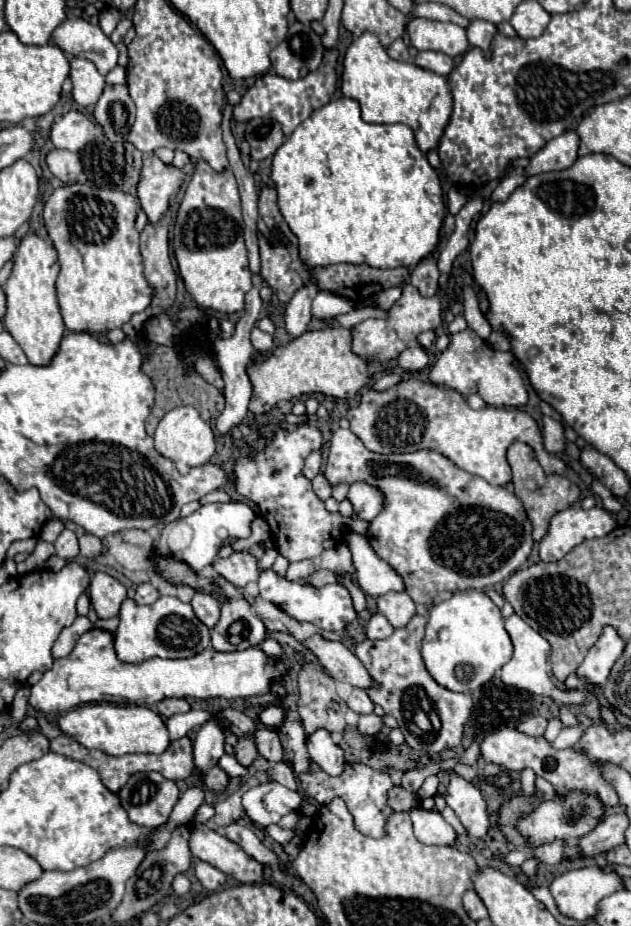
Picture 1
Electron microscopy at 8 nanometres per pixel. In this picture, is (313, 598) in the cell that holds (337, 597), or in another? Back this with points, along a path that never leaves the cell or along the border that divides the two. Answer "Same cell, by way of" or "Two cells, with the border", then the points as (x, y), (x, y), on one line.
Same cell, by way of (324, 606)

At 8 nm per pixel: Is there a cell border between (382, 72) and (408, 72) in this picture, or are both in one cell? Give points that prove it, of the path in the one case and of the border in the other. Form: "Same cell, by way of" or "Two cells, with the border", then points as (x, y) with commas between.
Same cell, by way of (399, 69)

